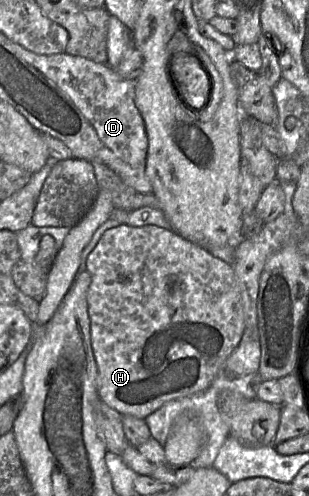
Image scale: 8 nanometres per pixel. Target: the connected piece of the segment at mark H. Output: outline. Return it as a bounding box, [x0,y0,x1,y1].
[86,225,245,419]

